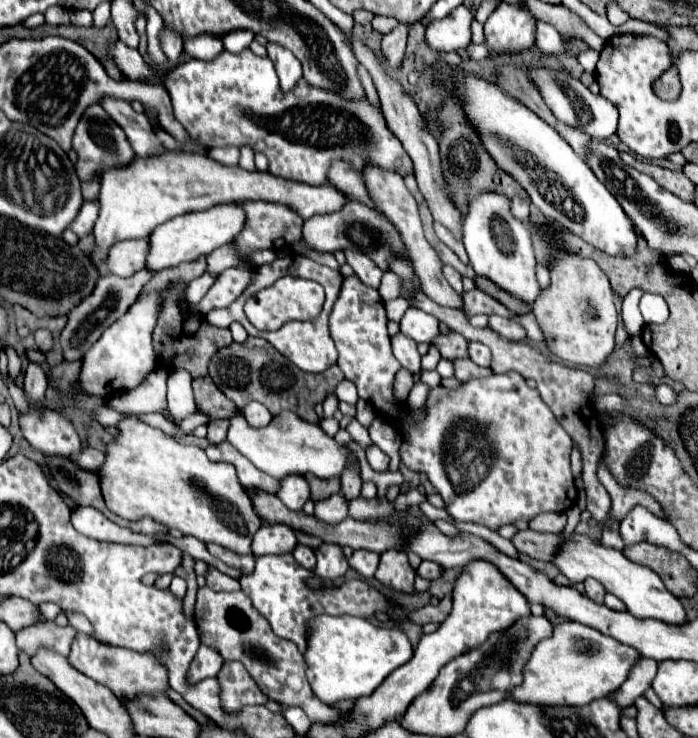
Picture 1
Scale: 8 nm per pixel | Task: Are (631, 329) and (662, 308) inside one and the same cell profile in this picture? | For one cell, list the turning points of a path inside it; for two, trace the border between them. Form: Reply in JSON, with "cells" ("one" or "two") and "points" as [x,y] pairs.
{"cells":"two","points":[[643,293],[642,298],[639,302],[639,308],[642,317],[644,318],[645,324],[647,326]]}

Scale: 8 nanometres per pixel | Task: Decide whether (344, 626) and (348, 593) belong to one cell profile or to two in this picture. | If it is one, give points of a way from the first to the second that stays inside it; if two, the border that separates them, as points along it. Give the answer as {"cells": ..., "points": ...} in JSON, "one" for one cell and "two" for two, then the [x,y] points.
{"cells":"two","points":[[303,654],[307,649],[308,624],[318,615],[349,615],[366,618]]}

